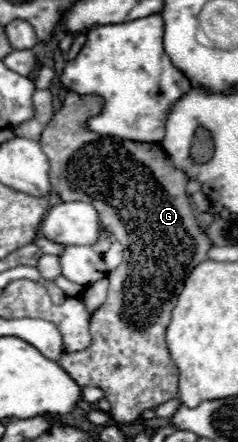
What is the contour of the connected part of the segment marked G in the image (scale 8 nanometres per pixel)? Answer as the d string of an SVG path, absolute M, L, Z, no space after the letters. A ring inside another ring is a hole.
M70 91L70 93L66 95L66 101L64 101L62 109L54 113L54 117L50 119L50 123L48 123L46 129L42 131L40 147L42 147L42 151L46 153L48 161L50 161L50 183L52 183L52 191L60 197L60 201L84 201L84 203L90 203L90 205L98 211L102 229L106 229L108 233L112 233L112 235L128 249L128 255L130 255L130 251L132 251L132 255L138 255L138 263L120 263L120 267L114 269L114 271L110 273L110 279L108 279L108 281L110 281L110 287L108 287L110 295L108 295L106 301L92 313L92 319L90 319L90 335L92 335L90 347L84 349L84 351L78 351L78 353L64 353L64 355L60 357L58 363L60 363L60 367L62 367L62 369L64 369L80 387L88 387L88 385L100 387L100 389L104 391L104 397L106 397L108 403L110 403L110 415L112 415L112 419L114 419L116 423L124 425L124 423L136 421L144 409L152 409L152 407L156 407L156 405L160 405L160 403L164 403L164 401L168 401L168 399L174 399L176 393L178 393L178 369L176 369L176 365L172 363L172 357L170 357L170 351L168 351L164 333L166 333L166 327L168 327L168 323L170 323L170 313L172 313L172 309L174 309L174 305L176 305L176 297L178 297L178 293L180 293L182 287L184 287L186 271L190 273L198 263L202 263L202 261L206 259L206 253L208 253L208 249L212 247L212 241L210 241L210 237L206 235L206 231L200 227L200 223L196 221L196 217L194 217L194 213L192 213L192 207L190 207L190 203L188 203L188 195L186 195L186 183L188 183L188 179L184 177L182 171L176 171L176 169L170 165L170 161L168 161L168 157L164 155L162 147L156 145L156 143L136 143L136 141L120 141L120 145L118 145L118 139L102 137L102 135L96 135L96 133L88 131L88 129L84 127L84 121L86 121L86 117L84 117L84 99L88 99L88 97L80 97L80 95L76 95L76 93ZM152 265L154 265L154 279L142 279L144 273L148 273L148 269L152 269Z

